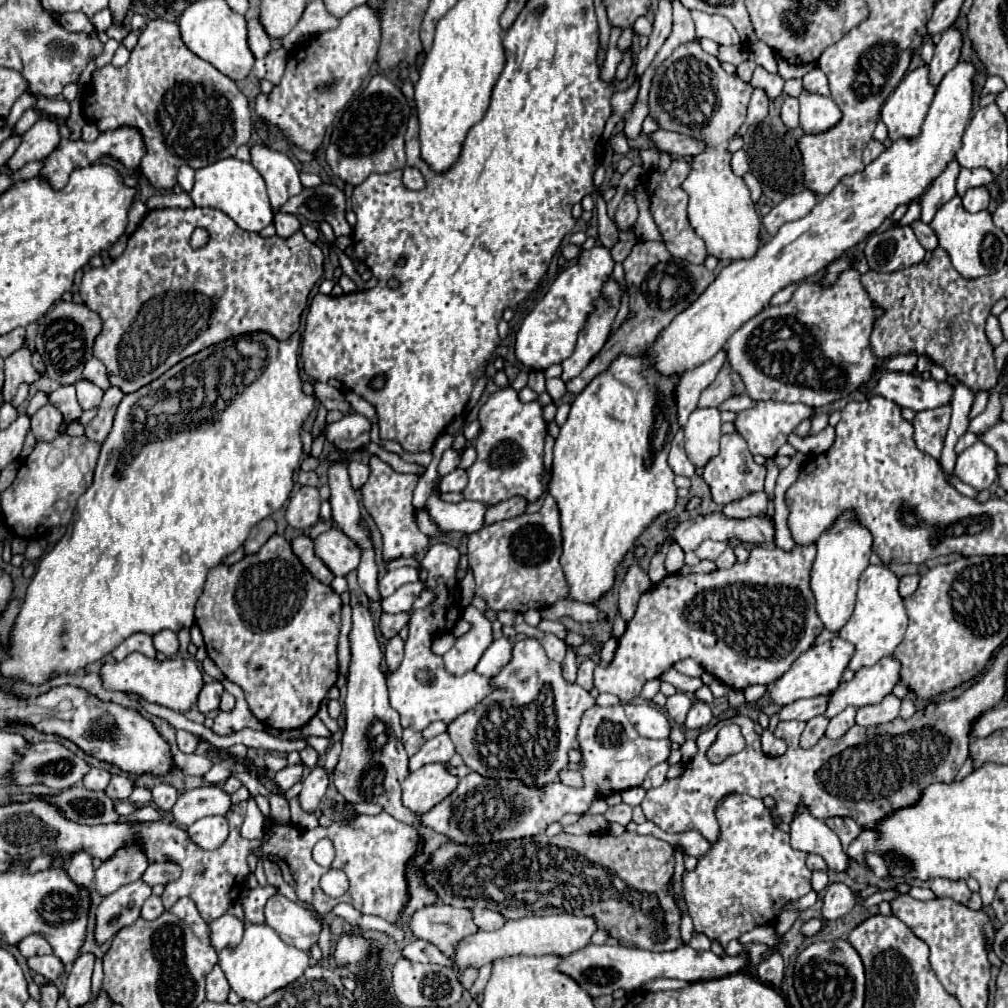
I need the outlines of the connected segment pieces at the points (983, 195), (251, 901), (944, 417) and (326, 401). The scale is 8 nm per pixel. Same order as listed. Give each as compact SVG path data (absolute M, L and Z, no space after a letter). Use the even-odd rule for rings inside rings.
M975 187L975 189L969 189L965 195L963 195L963 207L969 211L969 213L977 213L977 211L983 211L989 207L989 191L985 187Z
M265 885L265 887L253 889L245 899L241 899L247 921L251 921L251 923L263 921L263 907L269 897L271 897L271 885Z
M941 405L935 409L915 413L911 425L915 429L917 449L931 455L933 459L939 459L949 419L951 419L951 405Z
M315 383L315 395L319 397L319 401L327 409L337 409L343 415L351 415L353 413L353 409L351 409L349 401L345 399L345 395L339 389L335 389L335 387L327 385L327 383Z

